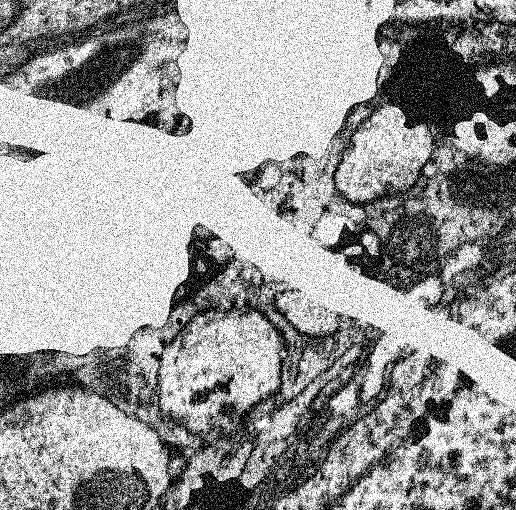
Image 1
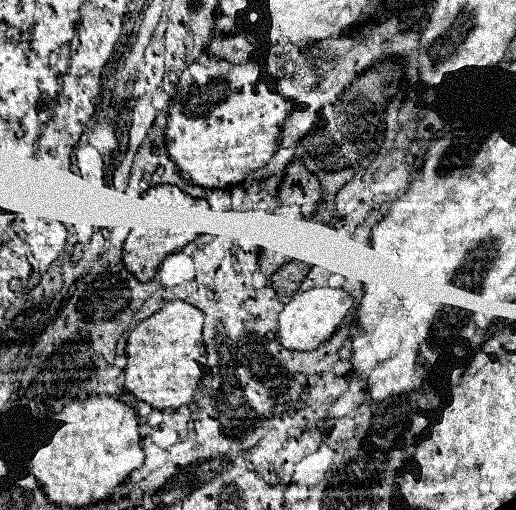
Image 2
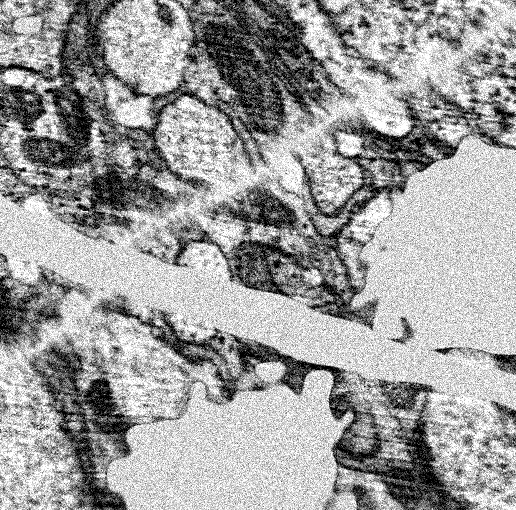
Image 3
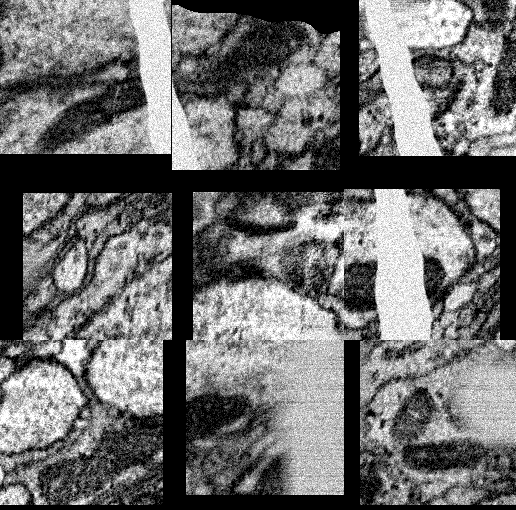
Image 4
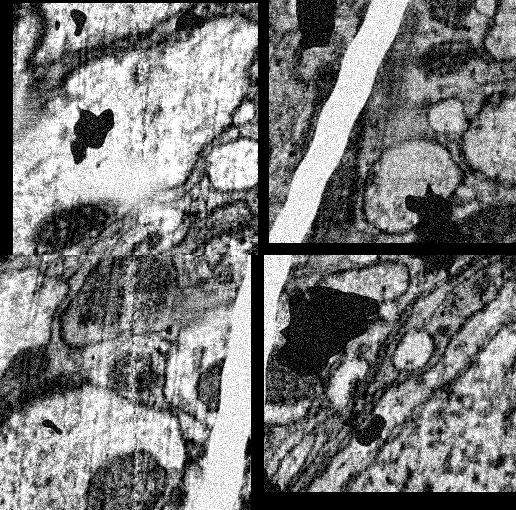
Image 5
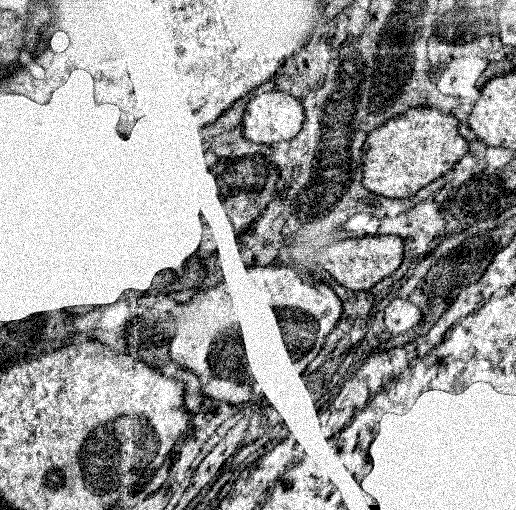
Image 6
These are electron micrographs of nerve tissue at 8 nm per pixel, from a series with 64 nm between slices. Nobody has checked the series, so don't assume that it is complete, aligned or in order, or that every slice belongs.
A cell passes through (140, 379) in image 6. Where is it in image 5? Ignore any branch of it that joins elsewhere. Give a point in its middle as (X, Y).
(67, 480)

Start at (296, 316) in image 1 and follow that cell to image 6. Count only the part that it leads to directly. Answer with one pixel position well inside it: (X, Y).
(358, 262)

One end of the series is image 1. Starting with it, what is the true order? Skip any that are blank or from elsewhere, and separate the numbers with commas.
1, 2, 4, 3, 5, 6

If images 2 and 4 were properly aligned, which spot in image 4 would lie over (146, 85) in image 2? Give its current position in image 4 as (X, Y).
(455, 312)

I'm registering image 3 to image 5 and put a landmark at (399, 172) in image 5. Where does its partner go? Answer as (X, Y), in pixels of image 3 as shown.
(192, 152)

